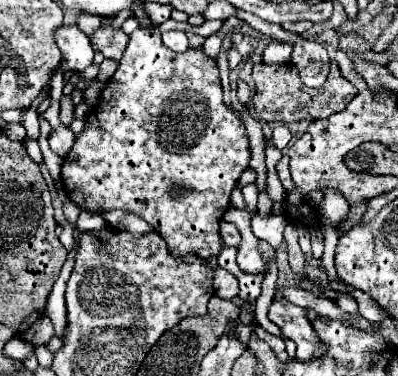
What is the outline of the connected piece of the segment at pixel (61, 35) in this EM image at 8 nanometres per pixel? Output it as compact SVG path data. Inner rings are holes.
M60 27L56 31L56 43L62 51L64 63L52 77L52 87L62 89L64 73L66 71L84 71L88 65L94 63L94 49L90 39L78 27Z

